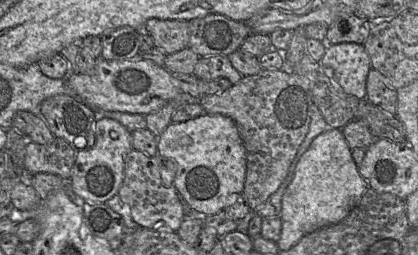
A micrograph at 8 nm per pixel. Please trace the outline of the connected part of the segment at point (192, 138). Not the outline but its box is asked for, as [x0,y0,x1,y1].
[158,114,246,215]

